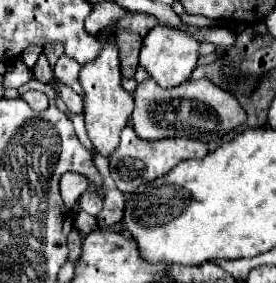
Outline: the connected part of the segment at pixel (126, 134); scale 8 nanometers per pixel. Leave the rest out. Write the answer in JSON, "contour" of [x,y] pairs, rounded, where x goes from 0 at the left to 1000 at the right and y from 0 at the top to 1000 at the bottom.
{"contour":[[[453,445],[438,466],[438,502],[424,516],[424,537],[402,544],[395,558],[395,601],[417,657],[446,678],[467,686],[489,664],[504,664],[525,643],[547,643],[598,608],[612,608],[634,580],[678,558],[736,558],[750,544],[750,509],[692,488],[591,488],[591,495],[518,495],[489,481],[482,445]]]}

